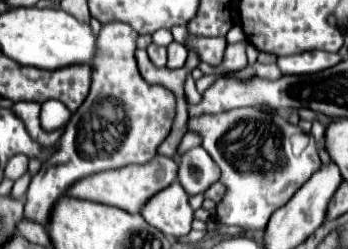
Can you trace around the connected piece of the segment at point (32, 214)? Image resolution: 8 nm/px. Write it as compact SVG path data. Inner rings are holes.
M111 21L101 27L97 39L97 45L101 45L101 57L97 57L97 65L91 69L91 91L85 103L67 123L65 133L59 139L59 151L47 163L43 163L41 171L31 179L27 189L25 217L29 221L47 227L55 203L65 197L77 181L101 171L147 163L155 157L157 145L161 145L161 141L167 137L175 113L175 97L161 85L147 85L147 81L139 75L135 61L137 37L139 35L135 29L121 21ZM103 145L115 147L109 149Z

